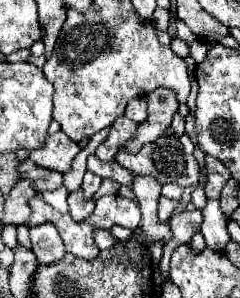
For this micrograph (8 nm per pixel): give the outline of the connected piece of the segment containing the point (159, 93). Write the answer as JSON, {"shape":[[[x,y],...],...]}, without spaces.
{"shape":[[[157,88],[145,100],[147,100],[147,120],[141,122],[135,136],[131,136],[121,146],[123,152],[137,154],[139,148],[143,148],[143,144],[155,142],[157,138],[165,136],[165,130],[169,128],[173,114],[177,112],[177,106],[179,106],[177,92],[171,88]]]}

